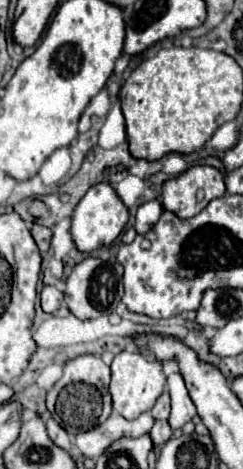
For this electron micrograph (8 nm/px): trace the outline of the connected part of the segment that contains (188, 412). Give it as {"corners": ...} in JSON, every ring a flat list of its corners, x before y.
{"corners":[[180,374,168,376,168,390,170,390,170,396,172,396,172,412,170,412,168,422,176,430,176,428,182,428,188,420,194,418,196,408,194,408,194,402,190,400,190,396,188,396,188,390,186,390]]}

